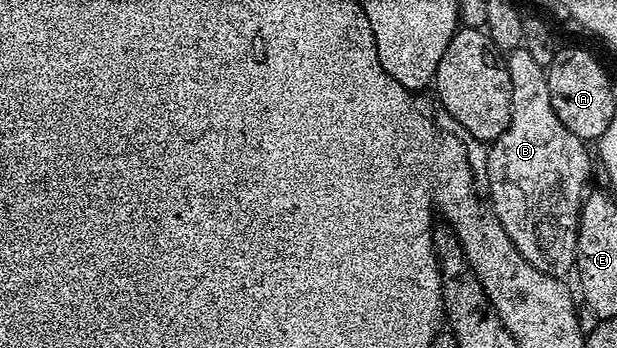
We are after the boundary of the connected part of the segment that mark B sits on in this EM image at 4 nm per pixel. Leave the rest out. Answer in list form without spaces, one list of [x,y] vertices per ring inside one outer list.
[[[523,47],[511,50],[507,54],[506,64],[512,84],[510,127],[506,127],[506,131],[502,131],[502,135],[487,146],[488,193],[492,196],[490,208],[526,263],[548,277],[564,279],[576,267],[576,232],[580,226],[580,208],[584,206],[590,189],[588,180],[592,177],[592,161],[584,150],[587,149],[585,142],[568,130],[554,111],[545,66],[538,64],[530,56],[530,51]]]

